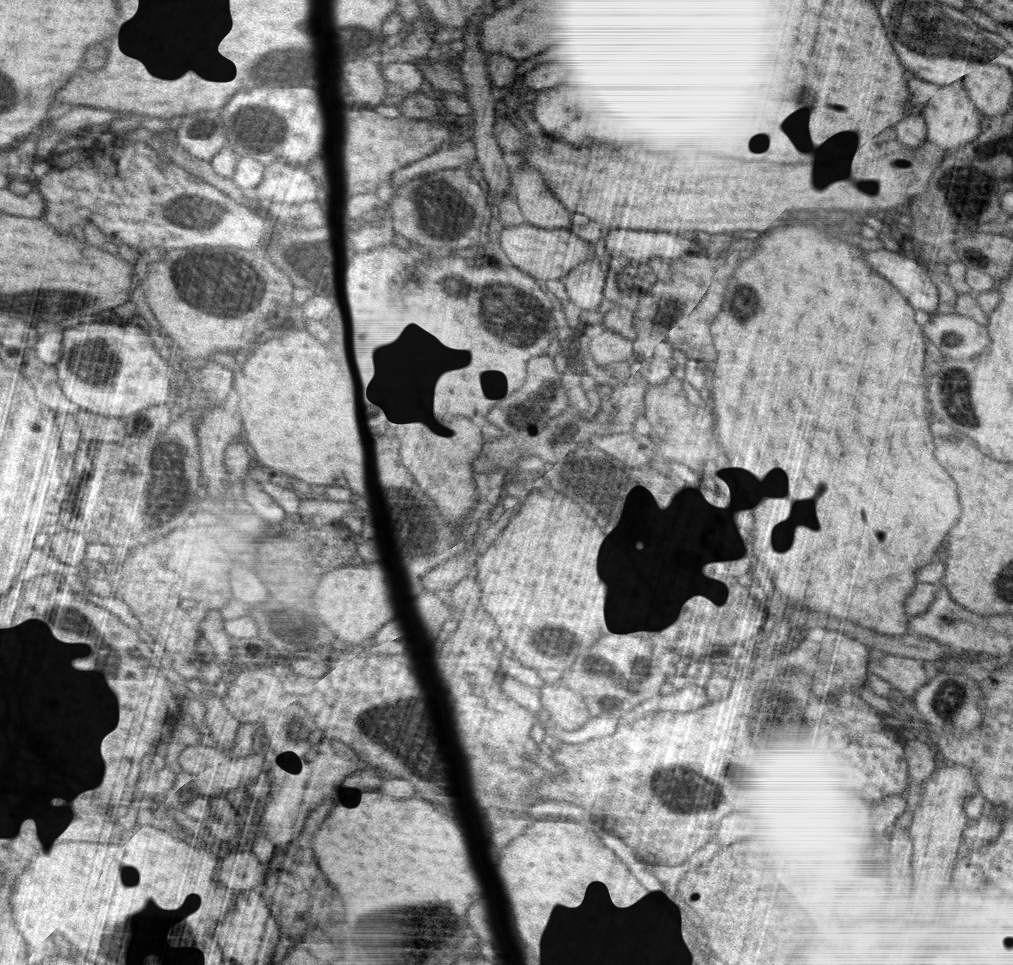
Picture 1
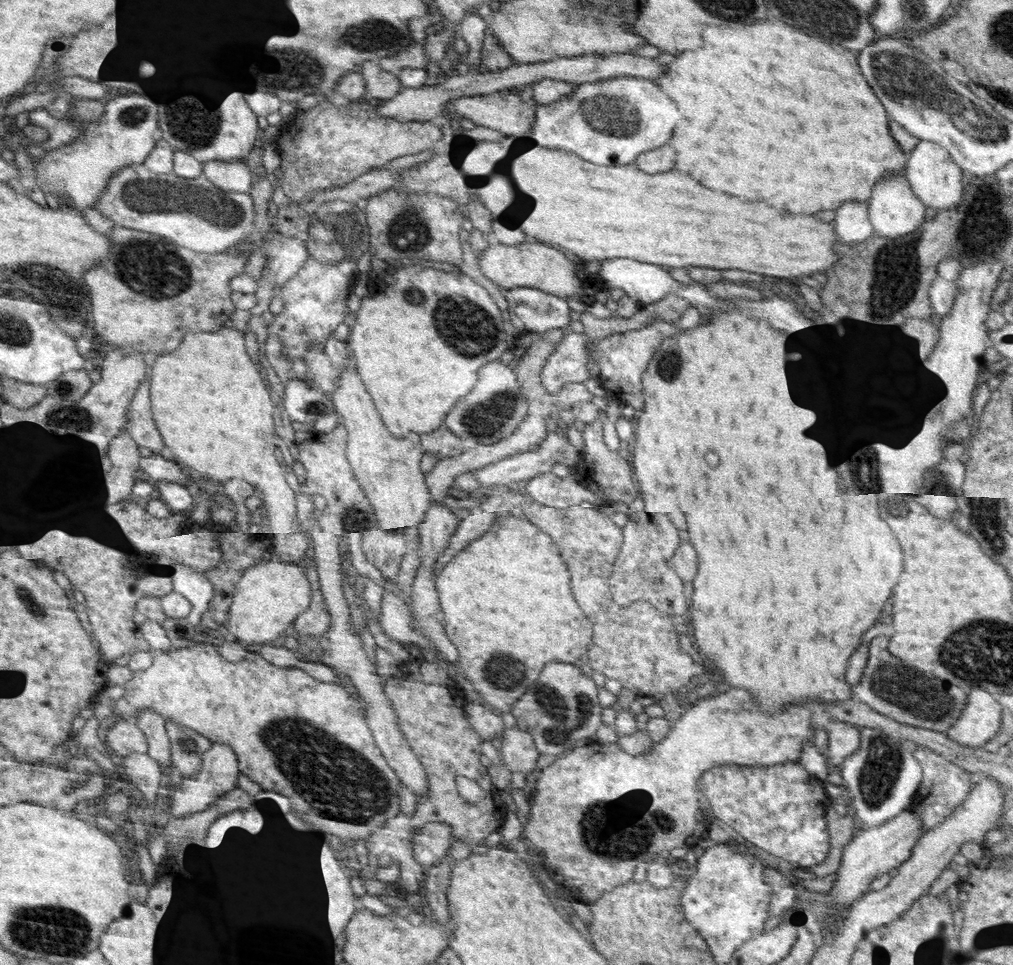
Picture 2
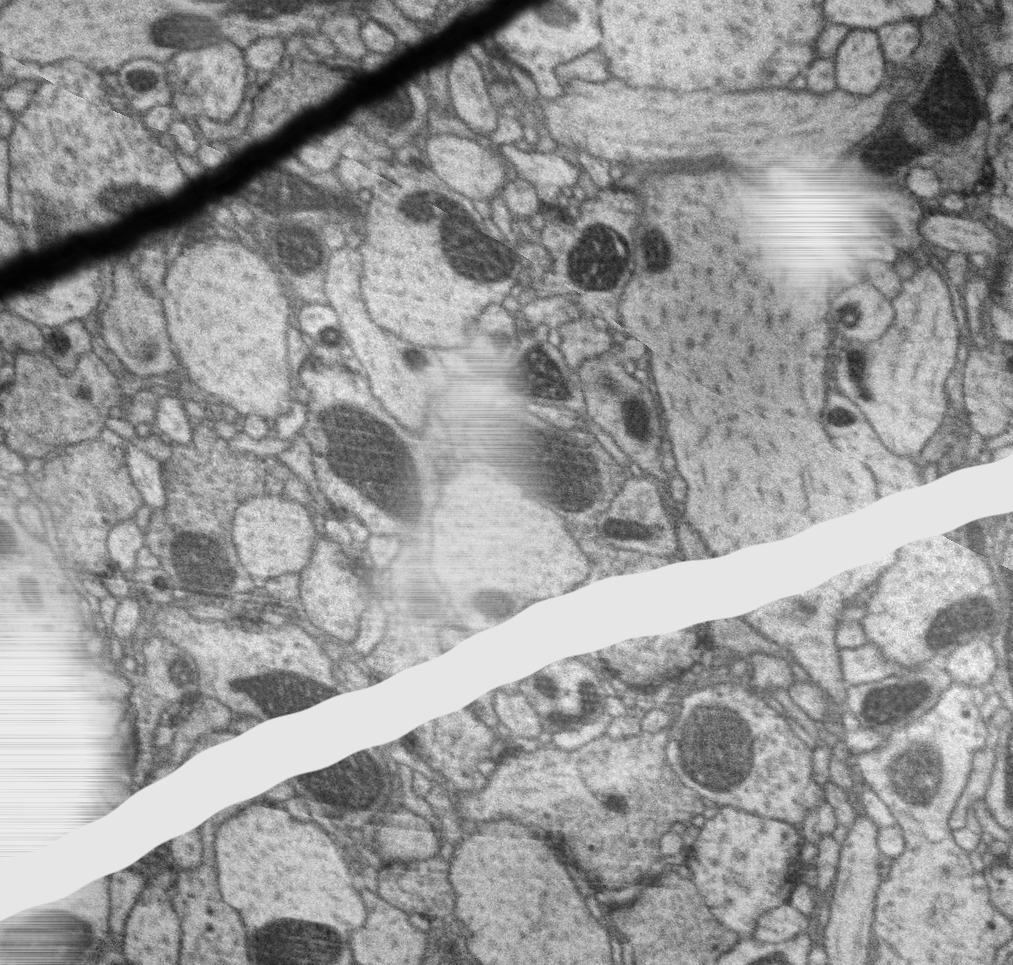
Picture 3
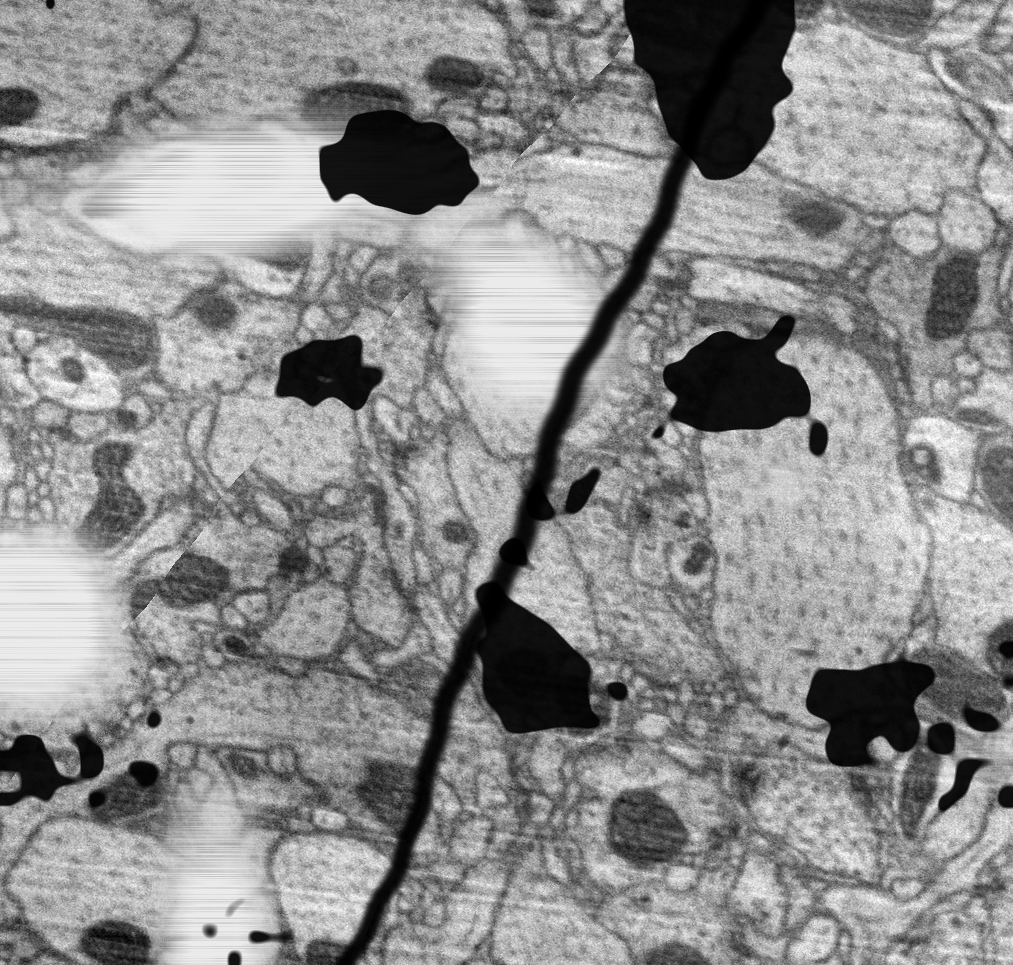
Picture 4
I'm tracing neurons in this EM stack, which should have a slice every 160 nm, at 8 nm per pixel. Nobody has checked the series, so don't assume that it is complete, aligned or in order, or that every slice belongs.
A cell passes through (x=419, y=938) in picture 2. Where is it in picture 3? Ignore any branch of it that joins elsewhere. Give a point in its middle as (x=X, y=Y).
(x=387, y=944)

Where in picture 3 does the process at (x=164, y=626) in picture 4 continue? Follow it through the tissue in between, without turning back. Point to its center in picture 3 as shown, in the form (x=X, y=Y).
(x=89, y=488)

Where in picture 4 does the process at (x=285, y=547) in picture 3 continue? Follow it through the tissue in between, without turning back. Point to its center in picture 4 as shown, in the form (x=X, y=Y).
(x=313, y=624)

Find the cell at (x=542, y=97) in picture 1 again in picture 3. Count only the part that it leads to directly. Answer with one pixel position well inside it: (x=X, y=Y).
(x=533, y=17)

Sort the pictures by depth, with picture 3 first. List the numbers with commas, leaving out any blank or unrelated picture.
3, 1, 2, 4

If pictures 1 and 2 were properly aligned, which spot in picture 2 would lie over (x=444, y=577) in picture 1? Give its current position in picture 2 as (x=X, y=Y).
(x=409, y=593)

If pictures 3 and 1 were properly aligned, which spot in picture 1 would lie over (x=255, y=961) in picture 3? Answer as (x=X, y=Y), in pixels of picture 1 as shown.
(x=356, y=944)

